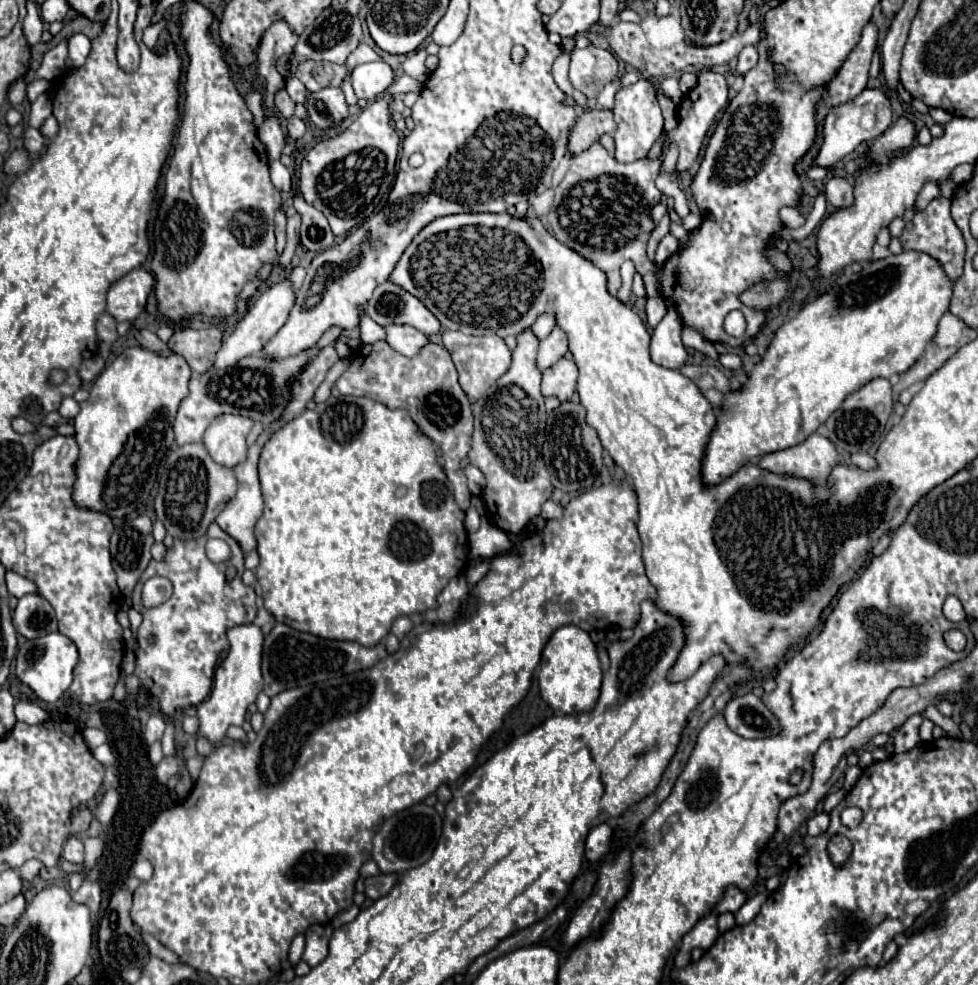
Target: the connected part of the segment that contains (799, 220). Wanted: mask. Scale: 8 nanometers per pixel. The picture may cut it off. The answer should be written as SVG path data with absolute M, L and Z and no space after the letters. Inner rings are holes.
M782 207L780 209L780 219L782 219L782 225L790 227L790 229L796 229L796 227L804 225L804 217L798 213L796 207Z

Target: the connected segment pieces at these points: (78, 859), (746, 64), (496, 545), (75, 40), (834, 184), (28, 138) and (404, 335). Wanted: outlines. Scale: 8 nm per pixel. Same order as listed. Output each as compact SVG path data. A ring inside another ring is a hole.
M72 835L72 837L64 843L62 859L70 861L70 863L82 863L82 861L84 861L84 843L82 843L80 837Z
M748 45L748 47L744 47L742 53L738 55L738 67L736 67L736 71L744 75L744 73L750 71L756 63L758 63L758 49L756 49L754 45Z
M486 519L482 521L480 529L468 537L468 543L470 543L470 557L474 557L474 559L476 557L490 559L494 555L512 551L510 537Z
M76 33L76 35L72 35L72 37L68 39L67 65L71 66L68 67L68 69L76 69L76 67L80 67L80 65L86 61L86 57L88 57L90 50L91 41L84 35L84 33Z
M832 177L828 183L826 183L826 197L828 197L828 203L832 203L834 209L844 209L844 207L850 207L854 203L854 191L852 191L852 185L846 181L846 179L840 179L840 177Z
M28 127L24 133L24 147L28 149L28 153L40 153L44 147L44 137L40 135L38 129Z
M388 325L386 327L386 341L390 347L406 357L418 355L424 343L428 343L428 337L420 331L416 331L410 325Z

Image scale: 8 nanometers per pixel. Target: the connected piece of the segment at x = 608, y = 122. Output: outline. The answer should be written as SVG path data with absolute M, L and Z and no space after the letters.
M586 109L586 111L582 111L574 129L570 131L568 149L574 155L578 155L584 149L588 149L594 141L598 141L602 133L608 133L608 131L614 131L614 129L616 129L616 123L612 119L612 111Z

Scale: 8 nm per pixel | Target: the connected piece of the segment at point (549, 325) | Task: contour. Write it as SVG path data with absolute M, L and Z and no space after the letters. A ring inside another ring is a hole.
M542 315L542 317L538 317L538 321L532 325L532 333L538 337L538 341L542 341L544 337L548 337L550 335L550 331L554 329L554 325L556 325L556 321L554 321L554 315Z

